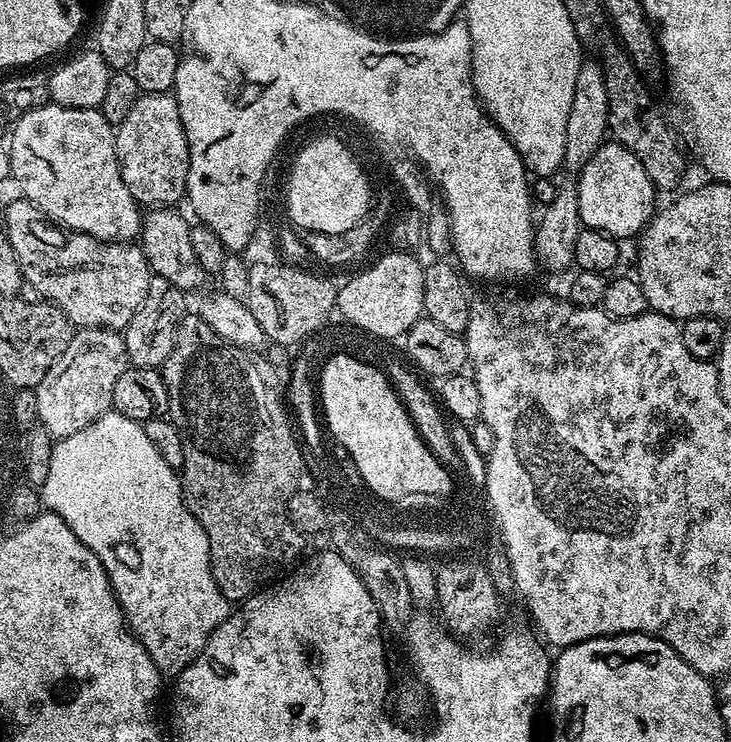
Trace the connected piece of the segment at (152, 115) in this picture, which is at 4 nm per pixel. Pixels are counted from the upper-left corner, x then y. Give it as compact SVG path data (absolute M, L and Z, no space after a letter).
M141 94L115 133L120 173L137 204L148 210L179 205L188 190L188 143L175 95Z

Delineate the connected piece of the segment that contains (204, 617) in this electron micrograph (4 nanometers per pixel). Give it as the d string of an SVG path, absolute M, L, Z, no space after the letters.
M109 410L105 416L99 416L86 430L78 430L78 434L70 434L66 438L56 440L52 446L52 457L50 458L50 474L46 474L46 482L42 486L42 504L47 511L55 512L57 516L63 518L66 526L74 530L74 534L102 562L106 574L112 583L112 589L116 595L116 600L120 603L120 609L124 611L124 618L128 622L128 627L133 636L140 641L140 644L150 654L156 669L165 677L175 678L180 675L190 662L204 647L212 636L212 631L227 620L230 615L230 602L220 593L218 586L212 577L212 559L210 558L210 542L207 534L202 530L202 526L190 514L190 510L184 505L184 489L181 477L177 469L166 466L166 458L154 450L154 445L150 443L150 438L146 438L146 430L143 423L138 420L126 418L121 412Z

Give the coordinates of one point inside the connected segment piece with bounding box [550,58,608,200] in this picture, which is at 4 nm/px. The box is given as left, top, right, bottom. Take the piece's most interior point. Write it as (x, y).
(586, 128)

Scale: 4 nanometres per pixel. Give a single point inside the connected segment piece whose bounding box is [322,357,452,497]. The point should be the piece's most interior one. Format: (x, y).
(366, 417)

